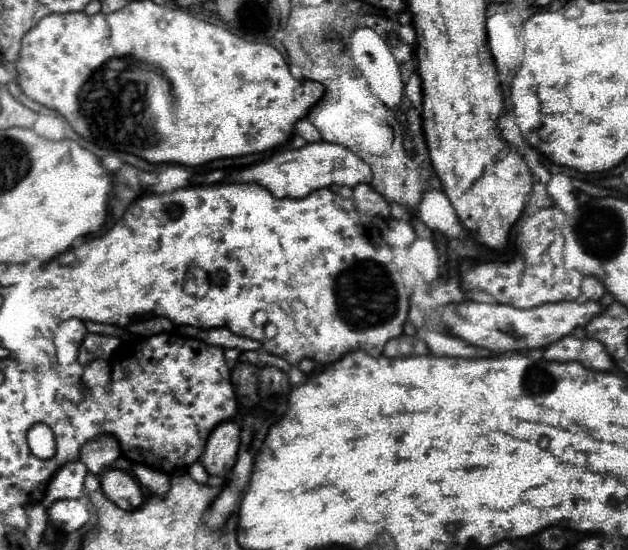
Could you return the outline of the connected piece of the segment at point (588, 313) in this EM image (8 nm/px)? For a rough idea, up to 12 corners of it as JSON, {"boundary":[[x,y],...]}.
{"boundary":[[601,302],[443,308],[451,336],[491,352],[547,348]]}

